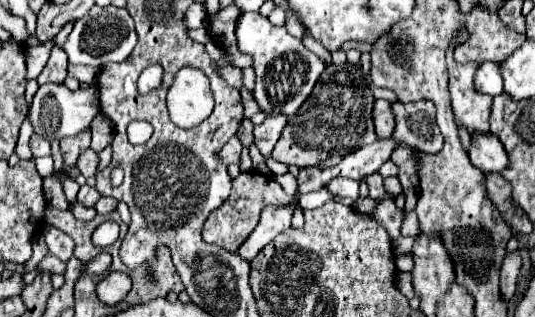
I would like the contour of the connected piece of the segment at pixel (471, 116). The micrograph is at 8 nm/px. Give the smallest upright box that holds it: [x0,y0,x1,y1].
[446,27,492,137]

